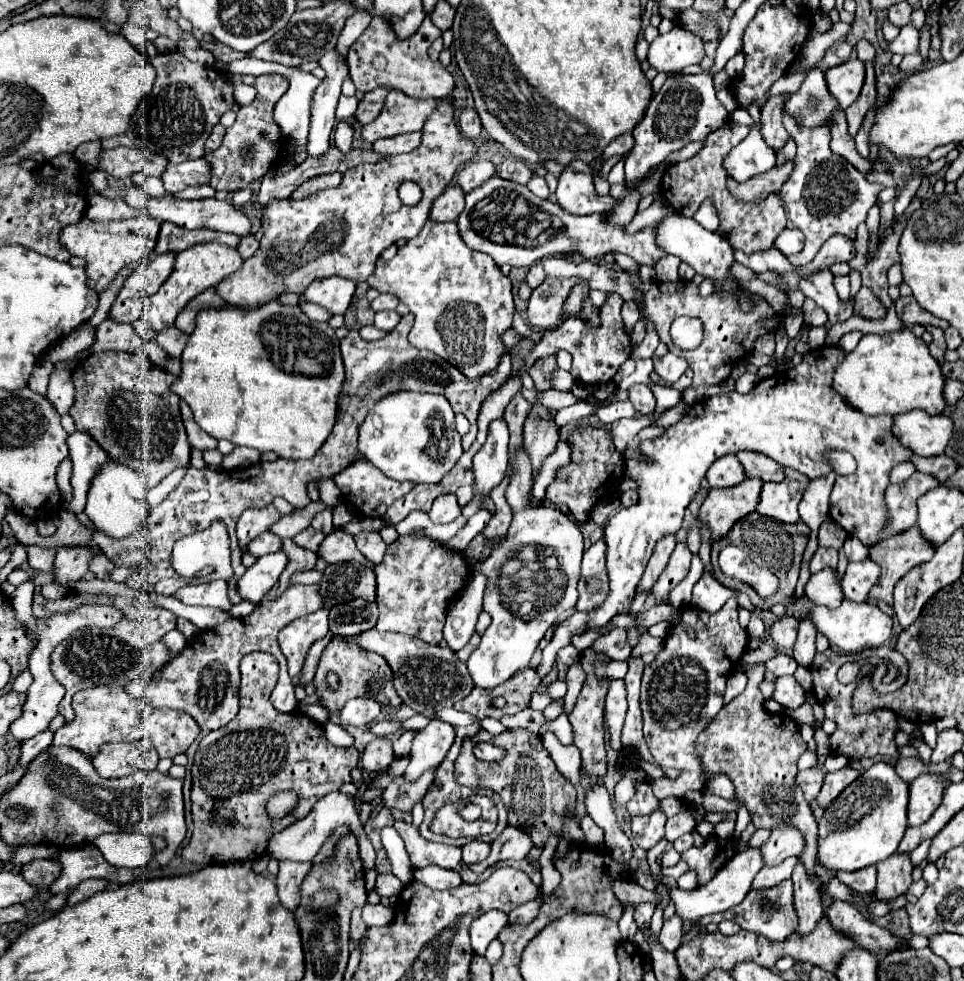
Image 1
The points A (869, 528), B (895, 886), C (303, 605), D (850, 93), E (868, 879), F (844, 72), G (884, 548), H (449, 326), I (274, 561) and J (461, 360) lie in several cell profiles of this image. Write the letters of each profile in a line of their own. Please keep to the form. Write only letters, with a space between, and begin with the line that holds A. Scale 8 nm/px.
A
B
C
D F
E
G
H J
I

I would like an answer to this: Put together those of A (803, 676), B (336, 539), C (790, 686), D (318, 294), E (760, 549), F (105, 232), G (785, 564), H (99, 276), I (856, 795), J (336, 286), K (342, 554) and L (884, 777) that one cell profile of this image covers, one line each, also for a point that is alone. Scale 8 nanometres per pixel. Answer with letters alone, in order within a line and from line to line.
A
B K
C
D J
E G
F H
I L

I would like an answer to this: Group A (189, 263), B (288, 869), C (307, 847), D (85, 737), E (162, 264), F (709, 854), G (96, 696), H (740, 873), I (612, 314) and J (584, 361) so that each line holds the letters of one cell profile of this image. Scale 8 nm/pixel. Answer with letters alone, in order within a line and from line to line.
A
B
C
D G
E
F
H
I J

